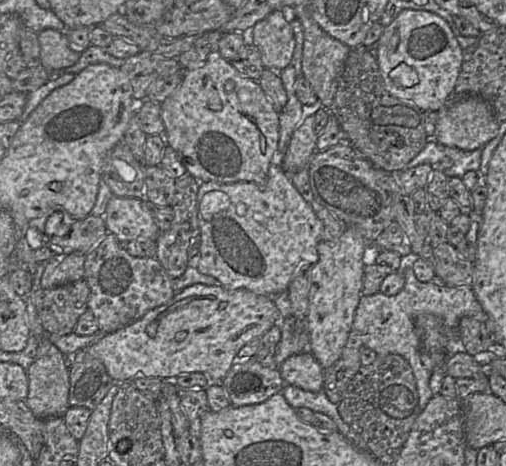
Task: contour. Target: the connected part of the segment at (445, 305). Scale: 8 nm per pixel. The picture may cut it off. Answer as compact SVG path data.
M410 261L405 262L402 273L405 284L398 294L386 296L378 292L370 296L361 296L352 330L359 332L363 337L364 346L377 355L398 354L408 361L416 379L419 407L423 410L433 396L429 380L437 364L423 349L415 330L414 318L420 313L431 313L439 317L447 329L458 331L463 317L486 322L489 316L476 299L472 287L449 287L438 280L421 282L416 278Z

